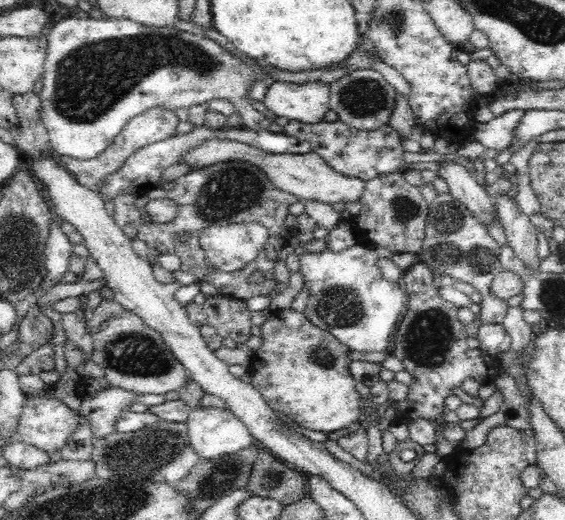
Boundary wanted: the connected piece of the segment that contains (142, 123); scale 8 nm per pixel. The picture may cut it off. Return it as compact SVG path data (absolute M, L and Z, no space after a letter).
M149 109L144 113L138 114L136 117L130 119L129 123L121 133L115 137L115 140L109 147L105 149L98 157L94 159L75 160L68 156L59 157L62 167L77 179L85 188L92 190L101 196L102 189L98 189L97 185L103 184L104 180L116 173L134 153L139 149L147 147L147 145L155 144L157 141L164 141L175 134L179 119L174 112L161 109Z

